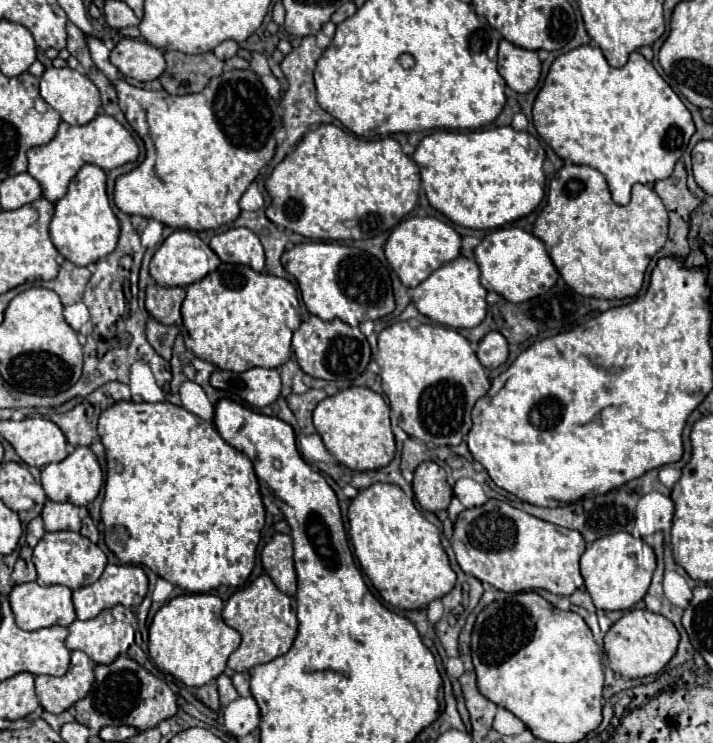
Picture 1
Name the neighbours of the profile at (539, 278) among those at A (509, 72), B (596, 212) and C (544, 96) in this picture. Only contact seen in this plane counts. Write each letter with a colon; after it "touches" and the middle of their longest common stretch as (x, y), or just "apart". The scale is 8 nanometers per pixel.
A: apart
B: touches (547, 251)
C: apart

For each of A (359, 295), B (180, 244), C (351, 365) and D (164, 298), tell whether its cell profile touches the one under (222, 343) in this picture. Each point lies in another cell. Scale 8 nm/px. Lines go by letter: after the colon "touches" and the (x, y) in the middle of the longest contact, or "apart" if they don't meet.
A: touches (298, 291)
B: touches (206, 275)
C: touches (291, 338)
D: touches (181, 306)

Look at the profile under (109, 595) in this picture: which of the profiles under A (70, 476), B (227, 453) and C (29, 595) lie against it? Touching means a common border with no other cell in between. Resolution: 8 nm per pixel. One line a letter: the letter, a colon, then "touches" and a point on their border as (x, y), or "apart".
A: apart
B: touches (132, 564)
C: touches (73, 605)

